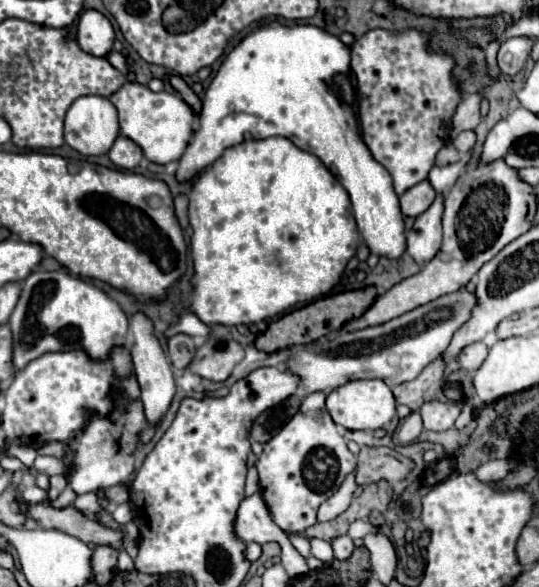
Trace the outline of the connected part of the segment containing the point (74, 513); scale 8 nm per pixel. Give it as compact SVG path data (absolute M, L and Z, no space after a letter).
M43 500L39 504L27 504L25 516L33 518L41 528L61 530L69 536L79 538L85 544L109 544L121 548L121 530L105 528L103 524L73 506L55 508L49 500Z

